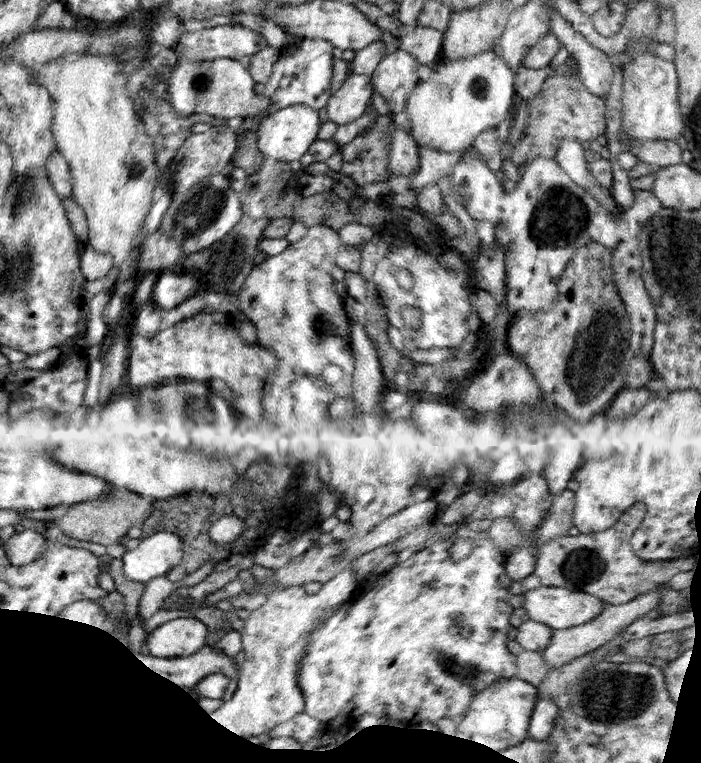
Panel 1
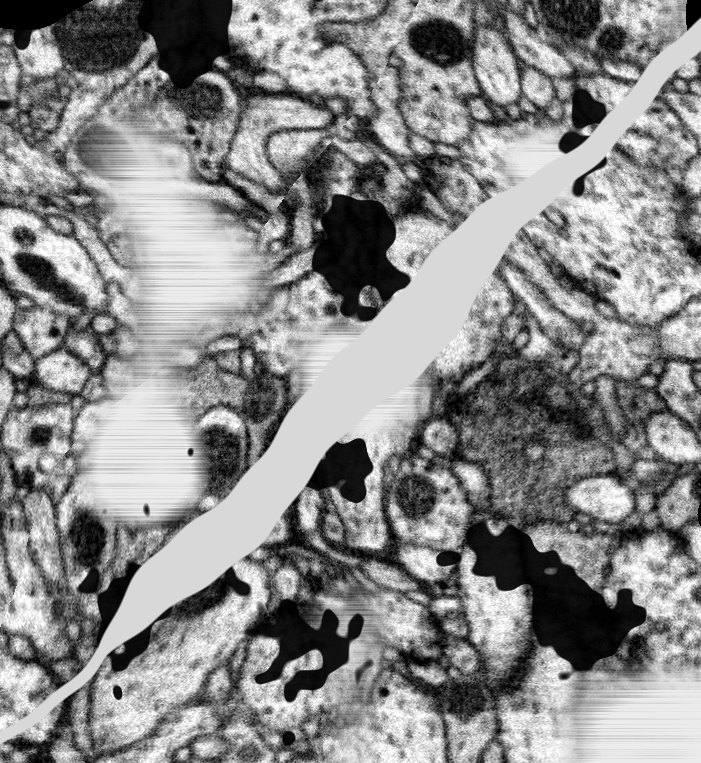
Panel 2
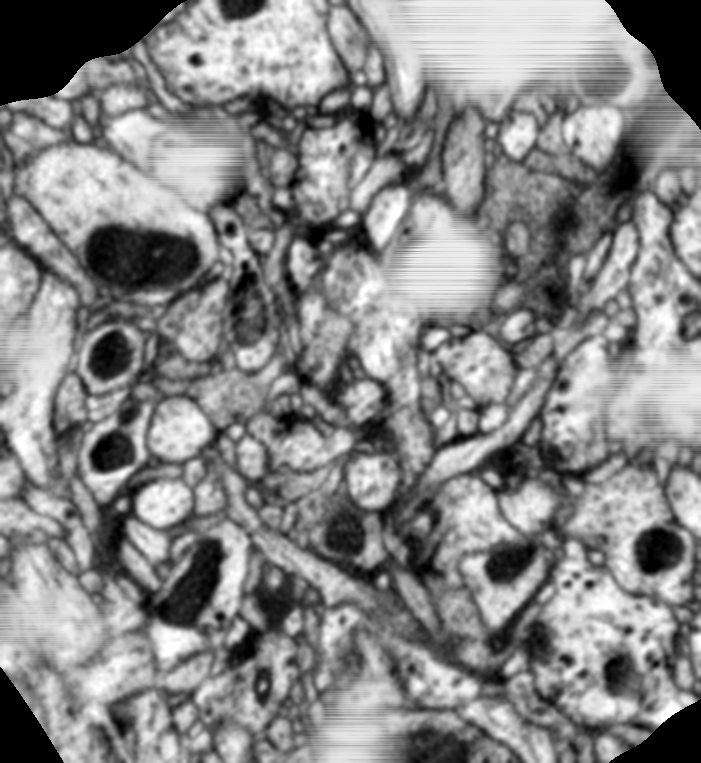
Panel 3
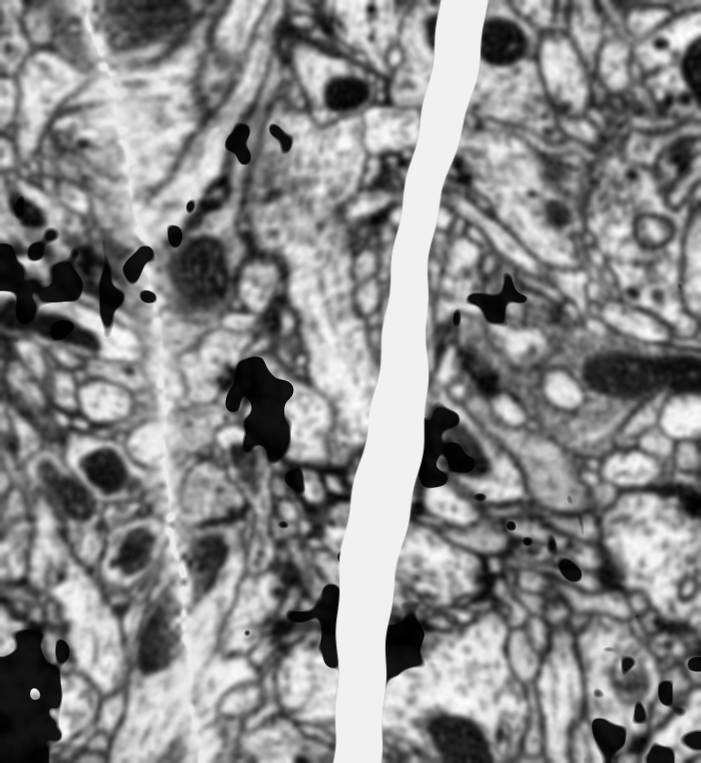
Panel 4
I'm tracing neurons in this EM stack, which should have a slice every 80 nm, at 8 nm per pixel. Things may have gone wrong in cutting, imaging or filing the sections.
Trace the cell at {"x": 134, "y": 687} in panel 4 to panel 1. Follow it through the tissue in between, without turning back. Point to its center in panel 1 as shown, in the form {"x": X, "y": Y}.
{"x": 91, "y": 113}

